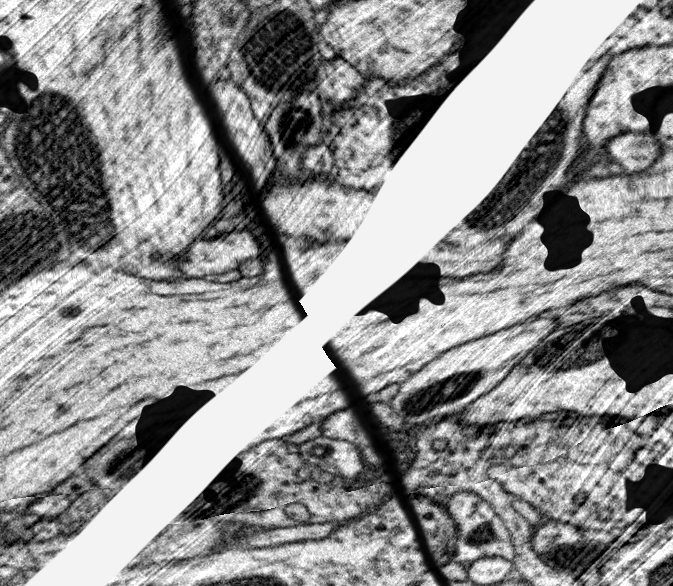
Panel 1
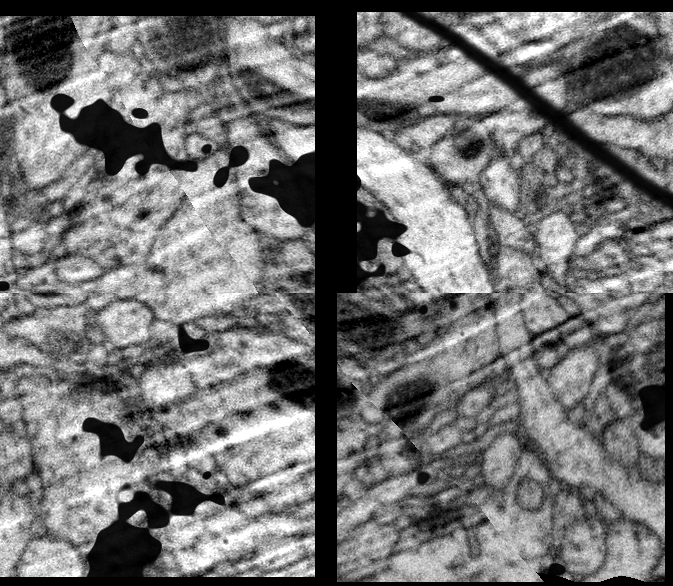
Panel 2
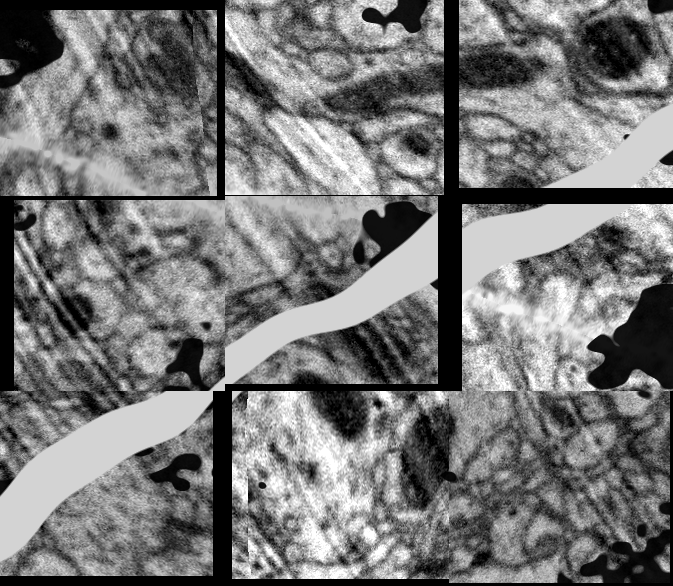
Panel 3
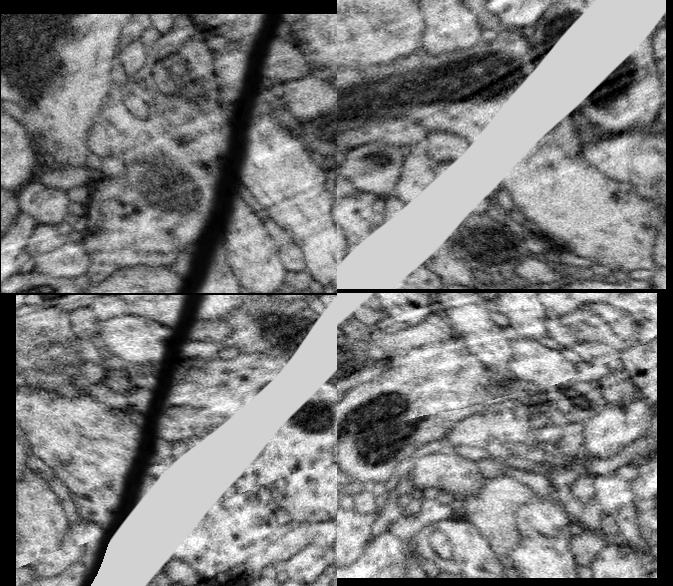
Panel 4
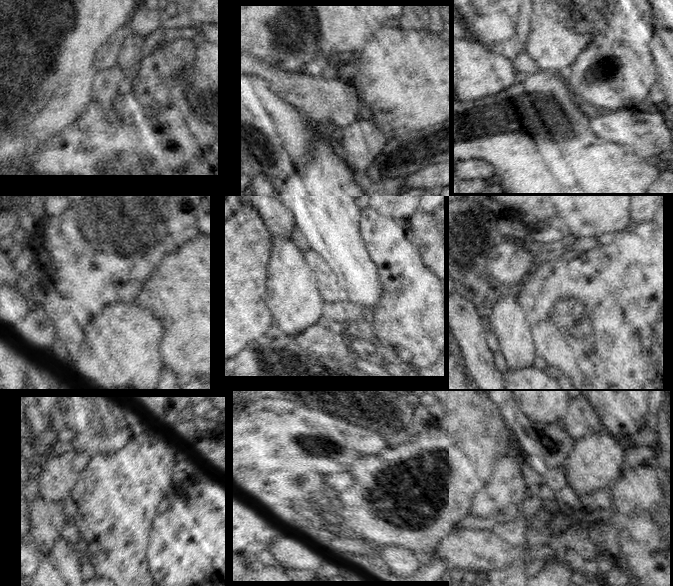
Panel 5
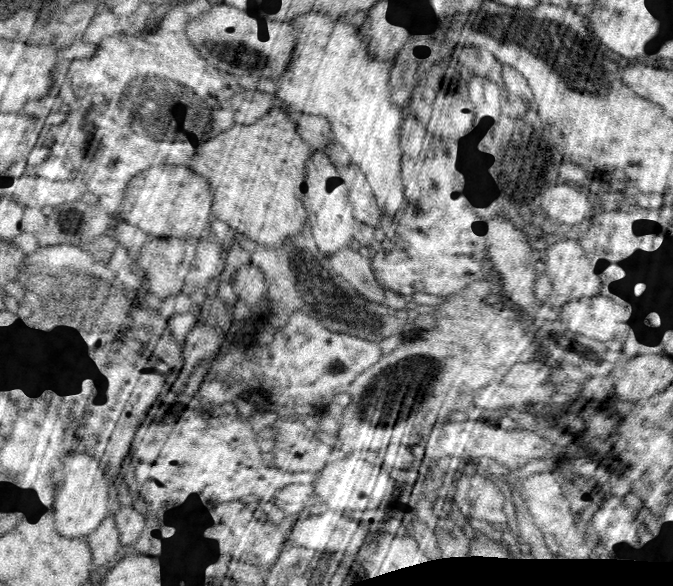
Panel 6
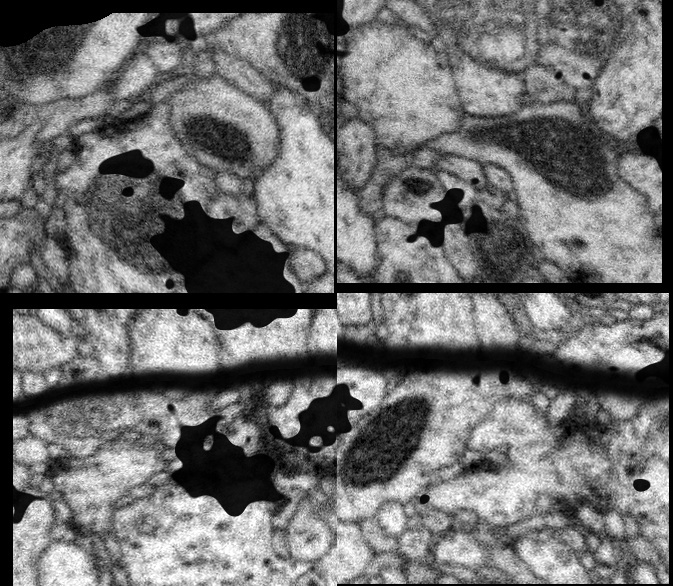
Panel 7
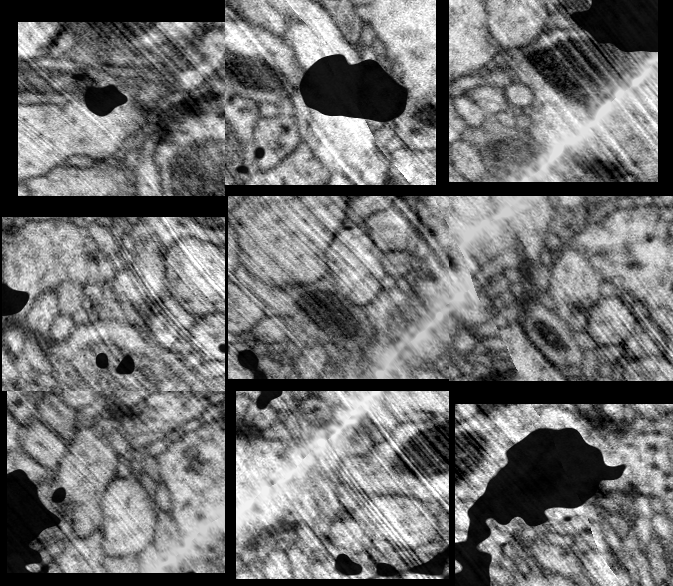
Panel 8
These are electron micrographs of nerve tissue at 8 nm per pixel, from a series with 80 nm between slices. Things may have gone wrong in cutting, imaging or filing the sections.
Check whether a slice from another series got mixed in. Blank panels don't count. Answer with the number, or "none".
1

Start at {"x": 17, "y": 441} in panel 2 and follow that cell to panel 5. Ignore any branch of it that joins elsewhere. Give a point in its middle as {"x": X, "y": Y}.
{"x": 47, "y": 522}

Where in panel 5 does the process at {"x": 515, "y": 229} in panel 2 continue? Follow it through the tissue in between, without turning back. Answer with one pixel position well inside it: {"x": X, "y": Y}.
{"x": 430, "y": 244}

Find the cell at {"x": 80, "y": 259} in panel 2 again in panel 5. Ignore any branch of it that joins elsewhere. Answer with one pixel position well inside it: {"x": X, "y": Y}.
{"x": 37, "y": 330}

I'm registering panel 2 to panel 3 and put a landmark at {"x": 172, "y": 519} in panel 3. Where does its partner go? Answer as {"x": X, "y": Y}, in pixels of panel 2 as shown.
{"x": 153, "y": 463}

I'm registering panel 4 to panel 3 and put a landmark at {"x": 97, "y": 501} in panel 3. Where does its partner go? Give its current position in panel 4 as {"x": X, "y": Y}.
{"x": 114, "y": 476}

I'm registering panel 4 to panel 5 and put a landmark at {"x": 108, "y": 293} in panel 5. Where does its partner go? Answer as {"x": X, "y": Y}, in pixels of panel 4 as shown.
{"x": 148, "y": 247}

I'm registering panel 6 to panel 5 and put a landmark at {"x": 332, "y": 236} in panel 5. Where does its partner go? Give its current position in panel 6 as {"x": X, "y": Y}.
{"x": 370, "y": 149}

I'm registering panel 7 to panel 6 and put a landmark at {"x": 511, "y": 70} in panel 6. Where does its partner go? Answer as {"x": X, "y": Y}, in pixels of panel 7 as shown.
{"x": 490, "y": 173}

